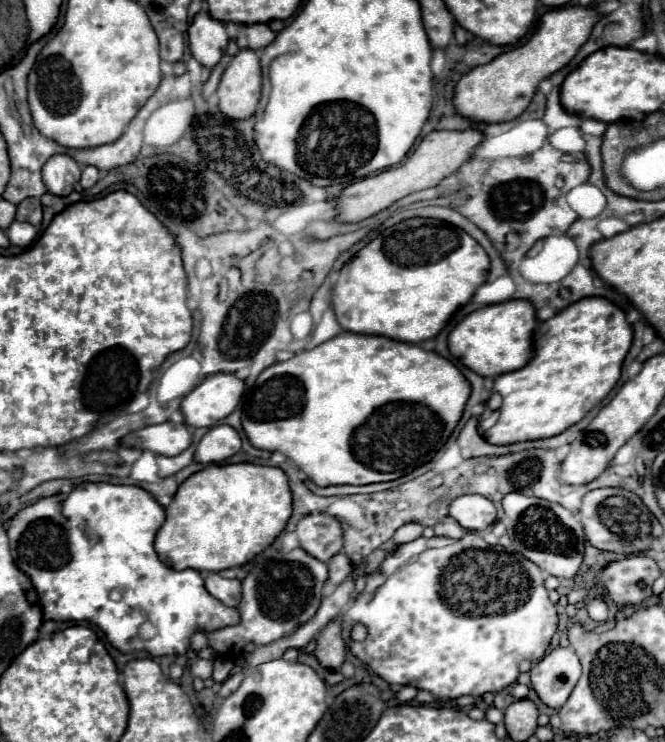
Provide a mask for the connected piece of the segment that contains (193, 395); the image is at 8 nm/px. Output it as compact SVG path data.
M231 373L209 375L181 401L187 427L213 427L225 419L239 403L245 383Z

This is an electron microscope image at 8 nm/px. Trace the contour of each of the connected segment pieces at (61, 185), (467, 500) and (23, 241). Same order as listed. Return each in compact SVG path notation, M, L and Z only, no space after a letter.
M53 155L43 165L43 181L53 195L69 195L75 181L81 177L81 167L69 155Z
M461 495L451 503L449 515L469 531L483 531L493 525L497 511L495 505L481 495Z
M13 221L7 229L5 229L5 235L9 237L11 245L17 245L21 249L29 247L35 237L37 237L37 227L33 227L31 223L19 223L19 221Z

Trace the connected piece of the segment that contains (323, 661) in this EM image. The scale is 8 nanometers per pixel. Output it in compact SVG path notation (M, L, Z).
M329 621L317 635L315 657L325 669L339 669L345 661L345 641L341 637L341 621Z

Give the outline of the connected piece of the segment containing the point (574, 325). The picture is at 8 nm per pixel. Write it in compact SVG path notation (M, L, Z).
M585 297L565 307L549 321L539 323L533 335L531 361L517 371L495 377L493 381L493 393L499 393L503 397L503 403L499 407L497 423L487 433L483 433L483 437L493 445L511 445L521 441L555 437L571 425L579 423L585 417L585 413L599 405L605 399L605 395L615 387L621 375L621 363L631 347L631 339L633 331L625 321L625 313L603 297Z

